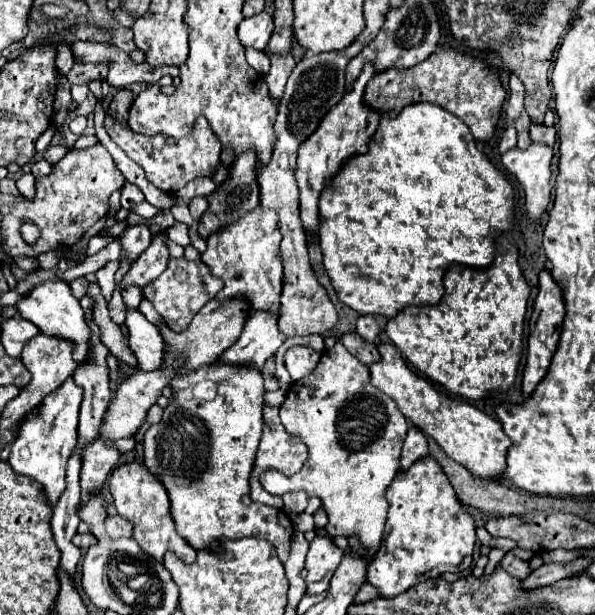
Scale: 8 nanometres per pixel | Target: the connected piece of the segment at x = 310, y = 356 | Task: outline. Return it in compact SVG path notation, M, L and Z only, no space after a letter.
M292 346L284 354L284 364L286 364L286 370L290 372L292 380L296 382L296 380L308 376L316 368L320 356L322 356L320 352L308 348L308 346Z

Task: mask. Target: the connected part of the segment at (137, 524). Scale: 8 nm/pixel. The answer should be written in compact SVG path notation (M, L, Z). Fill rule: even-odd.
M128 462L120 464L112 474L110 474L110 494L114 498L114 506L120 516L128 518L134 522L134 540L156 560L162 560L166 550L172 550L178 558L182 558L186 564L192 564L196 560L196 548L190 546L178 532L170 514L170 498L160 484L160 480L154 478L154 474L138 462Z

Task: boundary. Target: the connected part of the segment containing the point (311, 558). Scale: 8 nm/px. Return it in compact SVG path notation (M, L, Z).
M316 534L316 538L310 542L310 550L306 554L306 594L322 594L330 586L330 578L334 570L338 568L342 558L342 550L334 546L332 538Z

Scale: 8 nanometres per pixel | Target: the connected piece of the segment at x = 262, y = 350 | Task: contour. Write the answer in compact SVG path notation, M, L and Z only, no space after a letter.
M256 310L250 314L242 336L222 356L222 364L256 364L258 368L284 344L286 336L278 330L280 312Z

